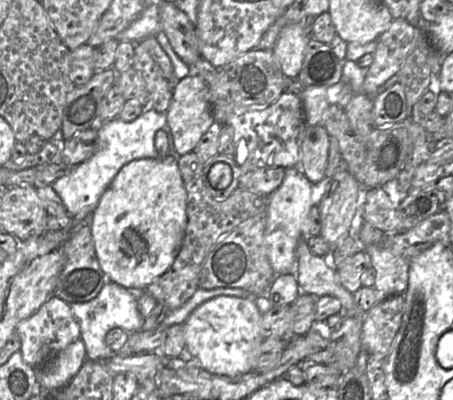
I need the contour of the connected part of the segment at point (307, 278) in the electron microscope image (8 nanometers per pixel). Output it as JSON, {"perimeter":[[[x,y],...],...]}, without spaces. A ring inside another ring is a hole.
{"perimeter":[[[302,238],[297,247],[297,282],[302,292],[314,297],[331,295],[338,298],[346,315],[364,316],[365,314],[364,311],[360,310],[355,295],[340,282],[336,268],[332,266],[327,258],[311,253],[306,238]]]}

